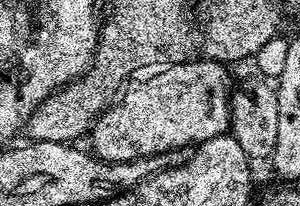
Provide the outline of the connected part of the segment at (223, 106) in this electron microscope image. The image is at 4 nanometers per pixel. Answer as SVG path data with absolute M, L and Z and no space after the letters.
M188 58L184 61L175 61L171 64L161 64L158 68L146 68L143 72L136 73L136 75L133 76L133 79L135 82L140 83L140 86L132 87L132 90L128 92L126 98L118 98L112 105L105 107L97 116L94 124L98 127L98 130L96 130L96 142L98 142L100 152L106 154L106 163L112 165L114 163L136 161L137 159L158 155L168 151L179 151L185 149L184 146L190 142L194 142L193 144L200 144L210 137L225 135L231 129L231 103L232 91L234 88L232 84L234 80L232 77L228 76L227 68L229 67L223 61L209 60L207 58L199 59L200 60L193 60L193 58Z

